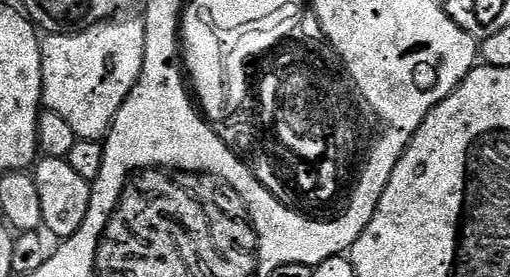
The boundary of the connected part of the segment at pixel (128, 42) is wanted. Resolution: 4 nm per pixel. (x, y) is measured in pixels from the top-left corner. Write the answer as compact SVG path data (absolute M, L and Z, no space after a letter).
M118 21L103 22L78 34L46 34L42 38L42 105L56 112L56 116L62 117L72 127L75 139L105 139L121 115L122 105L133 92L138 77L142 75L148 53L145 21Z

